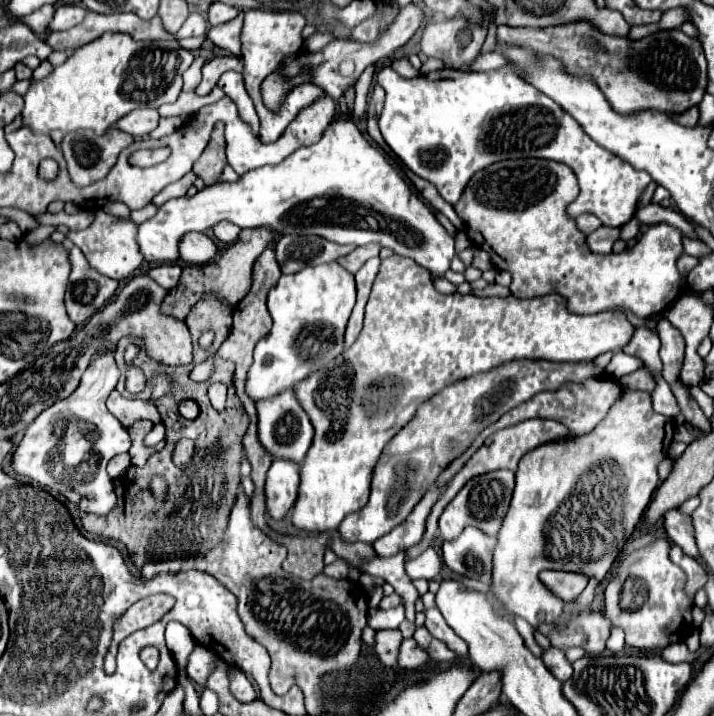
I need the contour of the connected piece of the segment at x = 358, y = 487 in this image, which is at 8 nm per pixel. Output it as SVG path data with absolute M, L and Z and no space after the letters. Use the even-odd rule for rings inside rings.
M389 256L385 260L381 260L381 268L379 274L375 278L367 308L365 308L365 322L363 322L363 330L357 336L355 344L351 348L347 348L343 354L339 354L333 362L329 362L325 368L313 372L309 378L305 378L303 382L299 382L295 386L295 394L301 402L301 406L305 408L305 412L309 414L313 428L315 428L315 438L313 438L313 446L309 448L309 454L305 456L303 464L301 464L301 490L299 490L299 498L295 502L295 510L293 510L293 524L299 530L311 530L311 532L325 532L325 530L333 530L341 524L341 520L351 514L361 510L367 500L369 500L369 486L371 486L371 474L373 474L373 466L377 464L381 450L387 446L387 442L413 418L413 414L417 412L417 408L427 402L429 398L433 398L435 394L439 394L445 386L451 386L459 380L471 378L475 374L481 372L489 372L505 362L513 362L513 360L549 360L549 362L581 362L581 360L595 360L599 354L603 352L619 352L633 336L633 326L631 322L625 318L625 314L621 312L599 312L599 314L589 314L589 316L581 316L581 314L573 314L567 310L567 300L559 294L551 294L551 296L535 296L535 298L515 298L515 296L507 296L507 298L481 298L481 296L463 296L459 292L455 294L441 294L435 290L433 286L433 278L431 274L417 266L413 260L405 258L405 256ZM377 382L387 382L387 398L381 396L381 384Z

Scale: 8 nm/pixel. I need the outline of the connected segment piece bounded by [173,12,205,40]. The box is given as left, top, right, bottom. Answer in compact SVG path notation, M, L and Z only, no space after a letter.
M191 12L185 26L177 34L173 34L173 38L179 40L179 38L203 36L203 34L205 34L205 18L199 12Z

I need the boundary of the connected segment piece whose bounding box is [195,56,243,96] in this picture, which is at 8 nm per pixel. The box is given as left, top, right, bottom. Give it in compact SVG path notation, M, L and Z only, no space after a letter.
M219 56L219 58L213 58L213 60L205 62L205 66L203 66L203 80L195 88L195 94L197 96L209 94L211 88L217 84L219 76L223 72L227 72L227 70L243 72L243 58L237 58L237 56Z

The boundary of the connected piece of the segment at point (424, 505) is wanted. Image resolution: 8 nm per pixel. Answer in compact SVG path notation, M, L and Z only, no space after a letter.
M427 492L405 522L395 526L389 534L385 534L385 538L379 538L373 544L373 550L377 552L377 556L393 556L397 552L407 550L409 546L415 546L421 540L421 534L425 532L427 516L437 498L439 498L439 492Z

